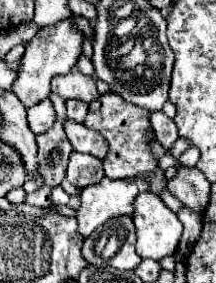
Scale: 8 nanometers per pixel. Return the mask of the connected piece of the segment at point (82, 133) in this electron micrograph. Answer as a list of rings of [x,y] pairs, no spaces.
[[[66,122],[66,134],[68,134],[68,140],[72,144],[72,148],[76,152],[84,152],[84,154],[90,154],[98,160],[104,160],[106,154],[108,154],[108,144],[106,140],[102,138],[102,134],[86,128],[84,124],[76,124],[76,122]]]

